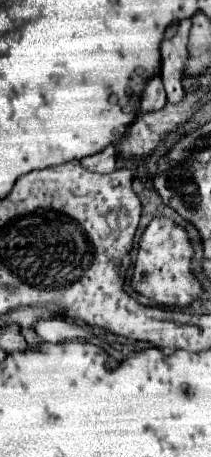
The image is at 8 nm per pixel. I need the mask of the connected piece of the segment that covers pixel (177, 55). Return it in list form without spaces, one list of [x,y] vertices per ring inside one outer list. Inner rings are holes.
[[[184,18],[180,22],[176,36],[172,36],[170,40],[164,40],[160,44],[160,54],[162,54],[160,78],[162,78],[166,90],[168,102],[172,104],[179,103],[185,96],[181,81],[182,74],[186,70],[186,62],[190,60],[190,56],[188,56],[190,26],[192,26],[192,20]]]

